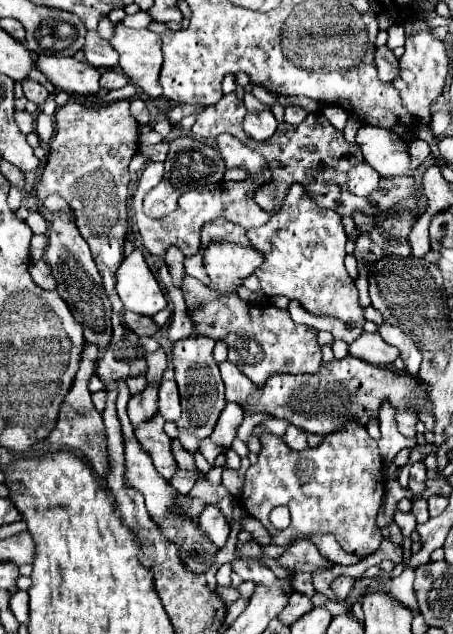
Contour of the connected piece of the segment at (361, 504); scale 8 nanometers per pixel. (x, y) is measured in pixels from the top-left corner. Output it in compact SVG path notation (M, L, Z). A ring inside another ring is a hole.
M351 425L351 429L327 435L319 447L307 451L289 449L289 445L273 433L261 433L259 441L259 461L245 473L241 505L251 517L263 523L273 545L285 547L309 539L315 533L329 533L339 541L343 551L353 555L365 557L379 547L383 535L375 525L375 515L385 485L381 479L377 441L369 437L363 425ZM279 505L291 511L291 525L285 531L277 531L269 523L269 513Z

